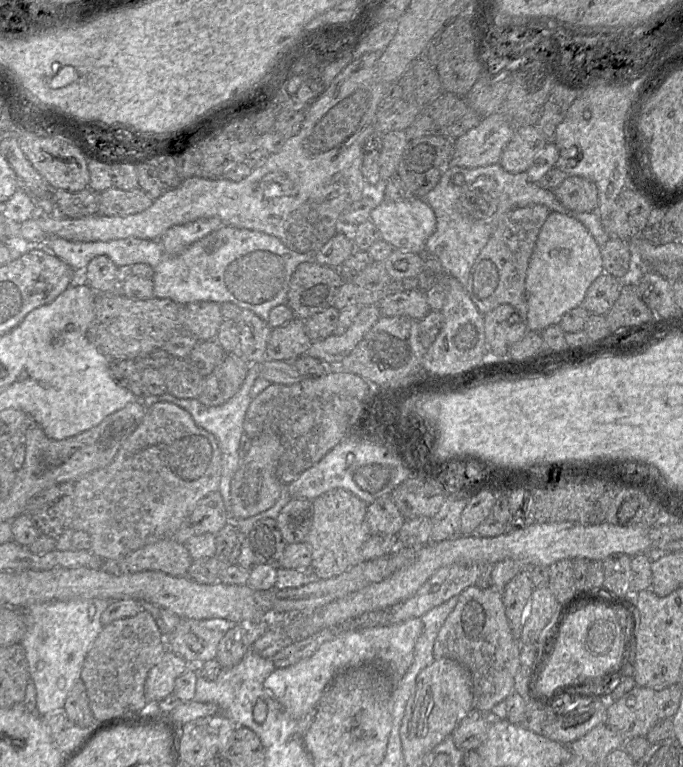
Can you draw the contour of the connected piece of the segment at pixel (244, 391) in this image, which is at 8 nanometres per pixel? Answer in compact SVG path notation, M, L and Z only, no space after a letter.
M251 364L249 366L247 376L237 393L227 402L219 406L206 406L198 401L197 398L177 398L169 394L168 392L162 395L148 394L145 395L143 398L138 398L138 401L140 401L145 406L145 408L148 408L158 402L170 402L185 409L191 414L193 420L199 427L205 429L215 437L218 442L222 459L222 475L218 492L222 496L225 509L227 510L229 515L231 514L231 480L240 464L241 437L244 432L243 423L248 407L252 401L250 391L252 389L252 386L254 385L254 382L260 375L259 370L260 364Z

